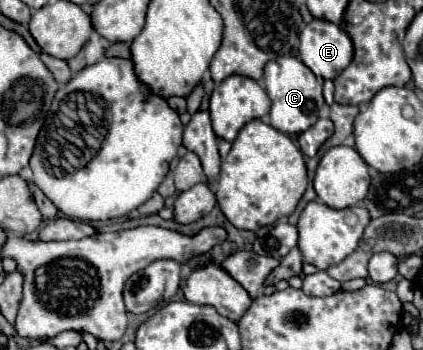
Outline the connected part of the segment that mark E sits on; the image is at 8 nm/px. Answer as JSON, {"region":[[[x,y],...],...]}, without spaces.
{"region":[[[312,19],[300,33],[300,61],[322,79],[334,79],[352,61],[352,39],[338,25]]]}

